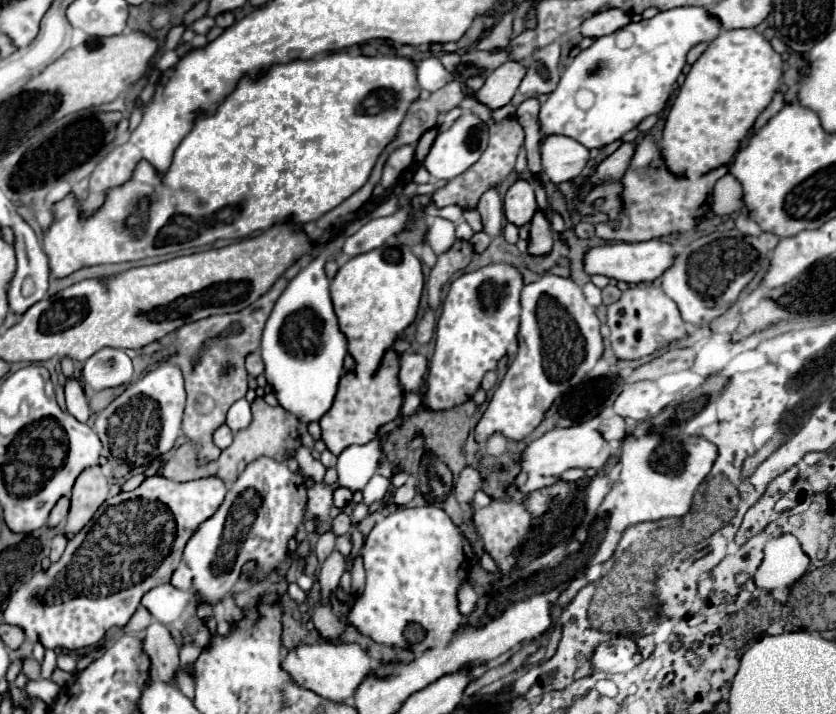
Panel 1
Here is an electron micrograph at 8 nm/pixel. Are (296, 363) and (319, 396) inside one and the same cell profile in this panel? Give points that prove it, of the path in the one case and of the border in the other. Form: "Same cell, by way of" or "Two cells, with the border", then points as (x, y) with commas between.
Same cell, by way of (307, 380)

